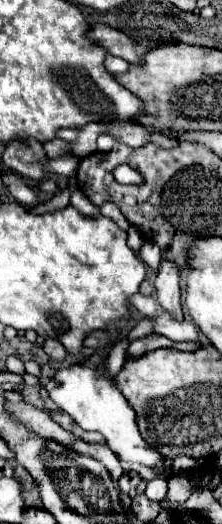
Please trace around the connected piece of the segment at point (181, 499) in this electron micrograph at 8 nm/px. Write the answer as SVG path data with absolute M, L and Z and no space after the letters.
M174 476L168 480L168 500L162 502L162 508L172 508L176 504L184 504L194 490L192 480L188 476Z

